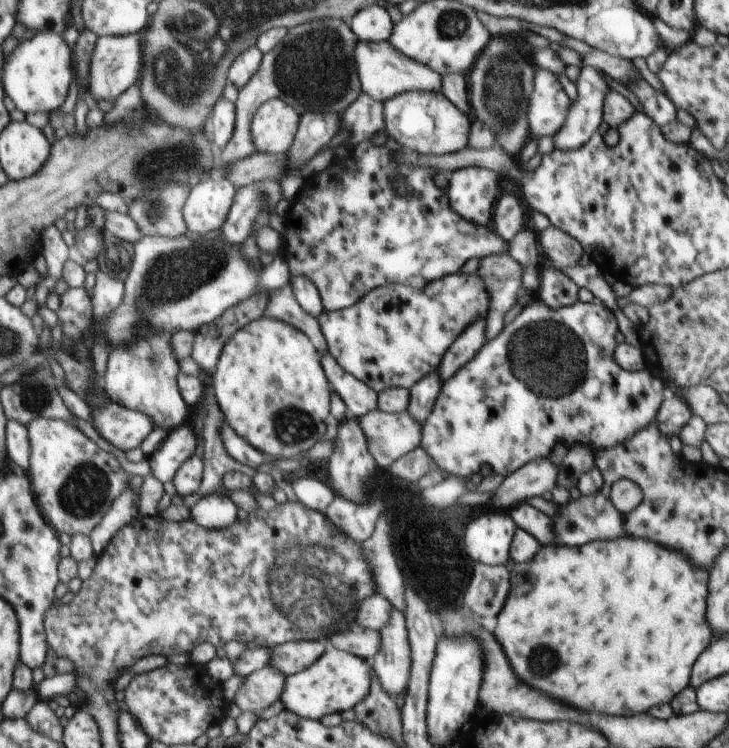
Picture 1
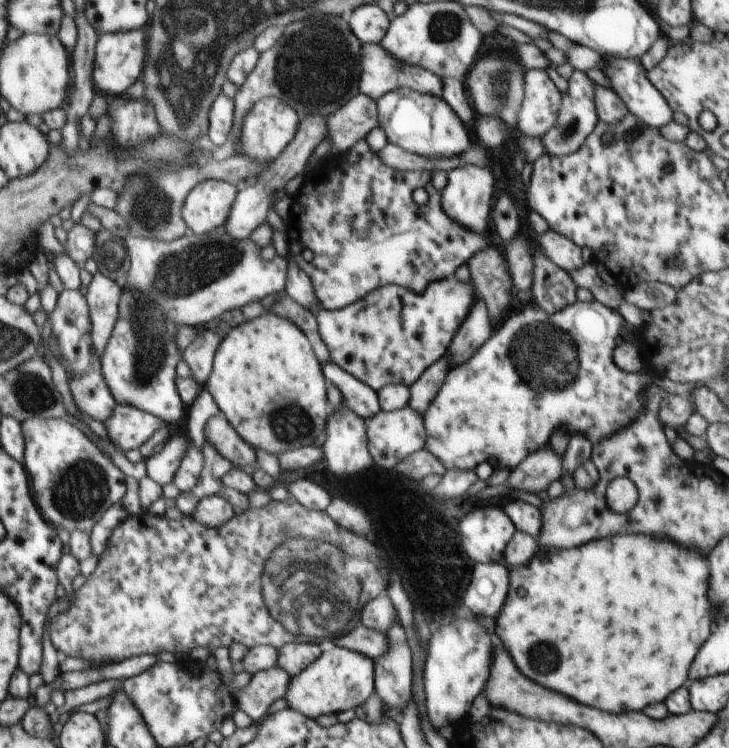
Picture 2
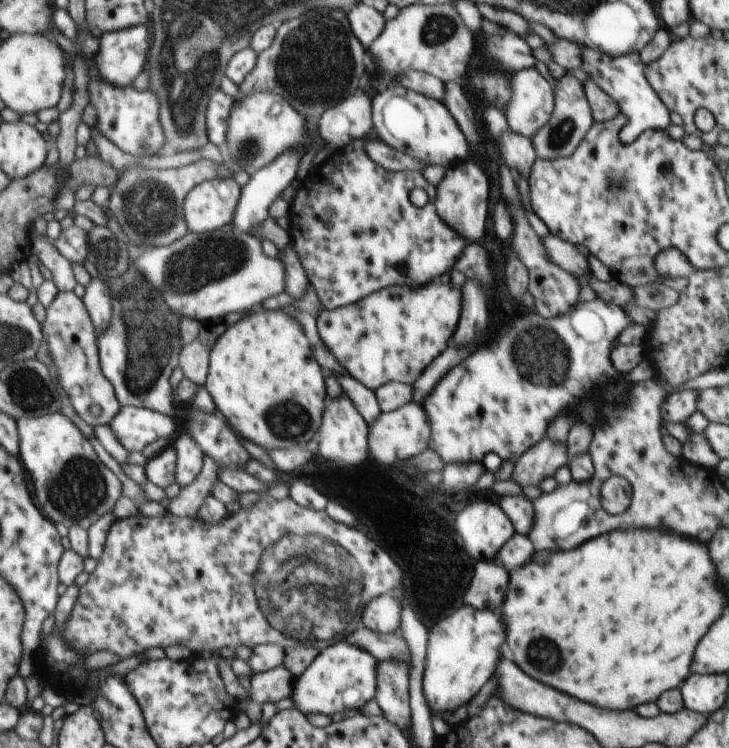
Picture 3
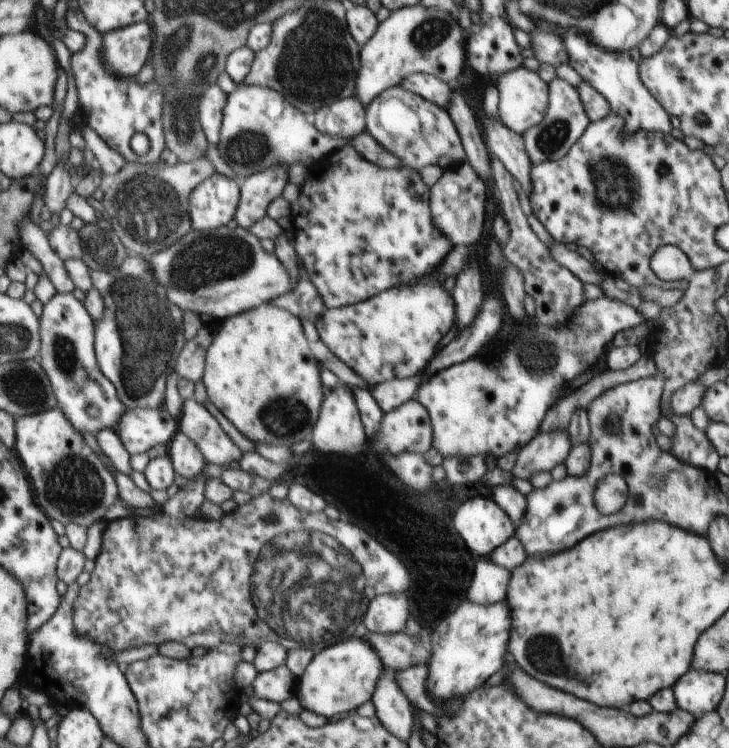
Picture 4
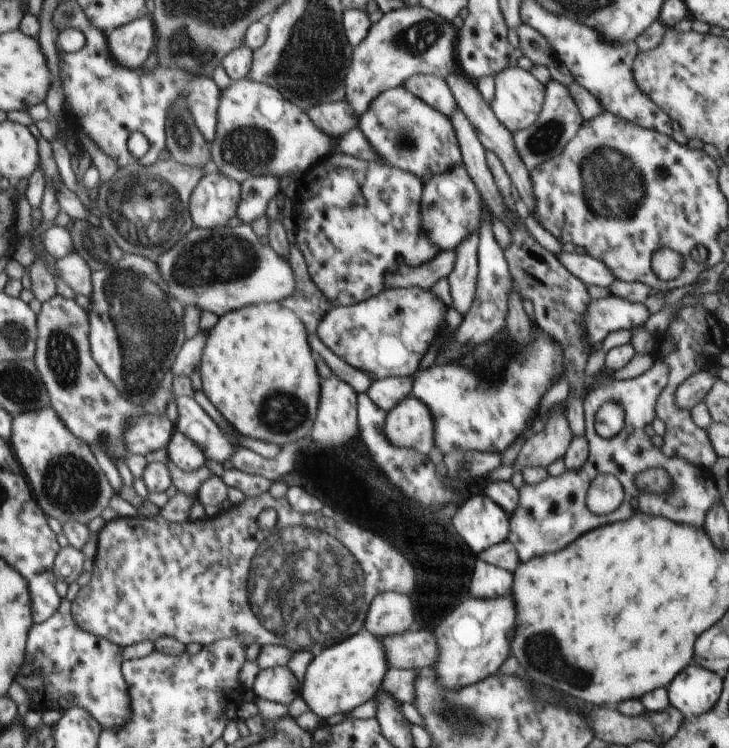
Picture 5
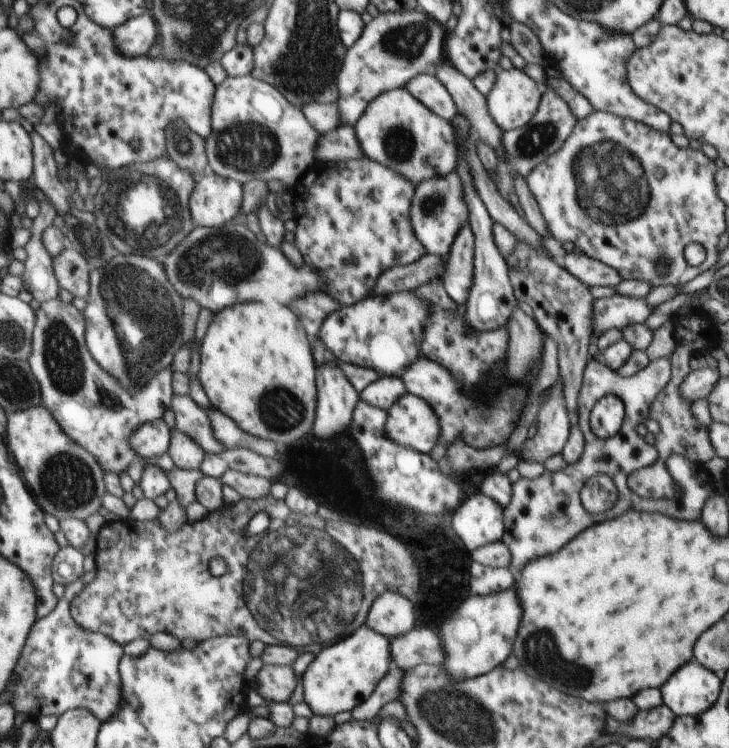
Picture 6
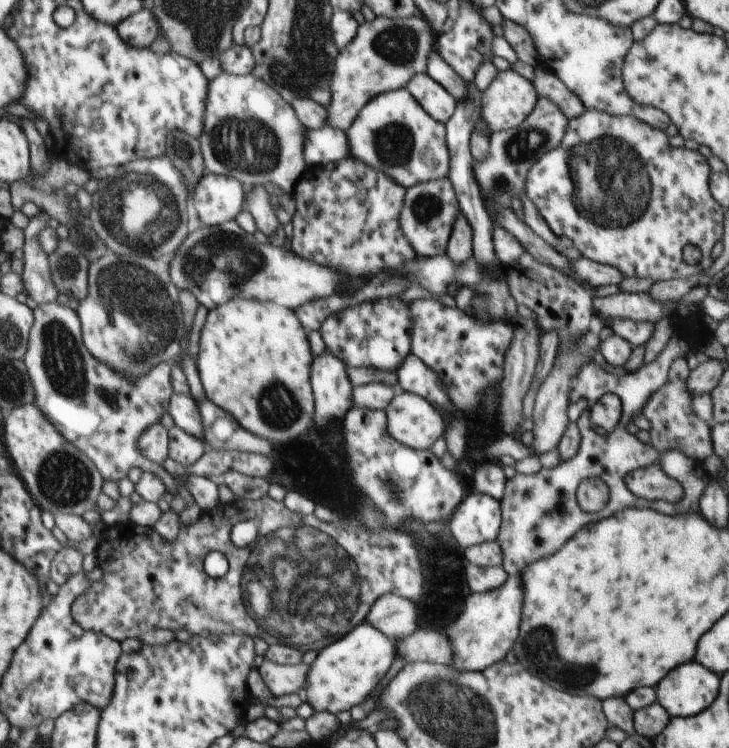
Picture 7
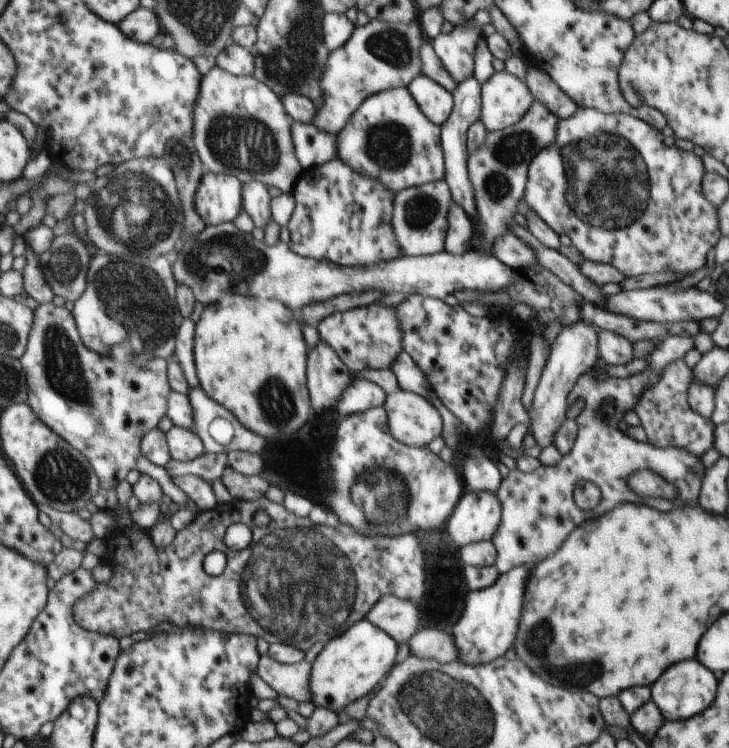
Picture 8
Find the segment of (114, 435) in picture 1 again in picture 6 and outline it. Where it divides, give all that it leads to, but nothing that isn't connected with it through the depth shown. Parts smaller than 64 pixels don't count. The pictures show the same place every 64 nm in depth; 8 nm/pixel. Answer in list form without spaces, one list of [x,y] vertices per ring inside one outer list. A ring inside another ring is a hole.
[[[162,418],[148,421],[136,429],[130,438],[130,445],[142,459],[145,459],[166,453],[170,439],[171,429]]]

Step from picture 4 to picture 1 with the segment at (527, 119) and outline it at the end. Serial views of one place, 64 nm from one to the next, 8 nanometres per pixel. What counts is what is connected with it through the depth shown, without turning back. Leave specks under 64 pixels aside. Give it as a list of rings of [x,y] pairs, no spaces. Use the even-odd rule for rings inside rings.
[[[542,68],[536,70],[526,111],[530,137],[554,136],[564,126],[571,104],[555,73]]]

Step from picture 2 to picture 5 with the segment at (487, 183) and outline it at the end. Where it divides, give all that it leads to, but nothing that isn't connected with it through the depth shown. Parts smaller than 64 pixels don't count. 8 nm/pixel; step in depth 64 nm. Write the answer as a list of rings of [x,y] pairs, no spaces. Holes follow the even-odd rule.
[[[464,164],[455,166],[442,174],[432,176],[423,185],[424,188],[421,196],[421,228],[424,227],[429,241],[432,241],[433,245],[438,245],[442,251],[456,249],[463,239],[479,229],[481,223],[479,215],[483,208],[483,198],[480,189],[476,186],[472,178],[469,177]]]

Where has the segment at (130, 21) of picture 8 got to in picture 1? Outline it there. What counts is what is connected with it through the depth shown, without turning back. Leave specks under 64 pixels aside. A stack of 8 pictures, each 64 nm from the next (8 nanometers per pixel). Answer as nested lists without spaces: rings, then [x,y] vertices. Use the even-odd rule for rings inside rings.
[[[136,33],[98,37],[91,56],[87,78],[88,97],[91,98],[92,103],[100,102],[100,100],[114,103],[124,90],[130,89],[132,84],[138,84],[142,65],[143,62],[140,62],[140,40]]]

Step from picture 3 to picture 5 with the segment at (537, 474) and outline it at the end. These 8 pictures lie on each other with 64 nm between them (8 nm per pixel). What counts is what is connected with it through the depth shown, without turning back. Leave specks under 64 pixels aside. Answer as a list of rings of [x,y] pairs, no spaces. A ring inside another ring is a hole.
[[[554,410],[545,422],[545,430],[528,436],[513,464],[514,472],[523,472],[525,468],[550,466],[550,463],[563,458],[572,442],[565,412]]]

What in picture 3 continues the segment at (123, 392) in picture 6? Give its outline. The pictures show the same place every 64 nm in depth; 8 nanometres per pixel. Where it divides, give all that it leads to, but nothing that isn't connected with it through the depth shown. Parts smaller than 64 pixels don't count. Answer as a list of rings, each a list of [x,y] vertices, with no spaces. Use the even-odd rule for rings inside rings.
[[[59,291],[46,309],[46,314],[44,334],[48,337],[50,354],[60,373],[60,385],[69,395],[71,404],[84,422],[92,427],[110,425],[120,413],[122,404],[115,394],[112,382],[102,371],[97,336],[86,303],[76,296],[74,291]]]

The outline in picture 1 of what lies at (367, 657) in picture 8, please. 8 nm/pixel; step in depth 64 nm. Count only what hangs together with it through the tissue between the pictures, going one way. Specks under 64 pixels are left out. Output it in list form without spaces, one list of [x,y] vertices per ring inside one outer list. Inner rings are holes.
[[[328,648],[312,666],[286,677],[281,703],[296,716],[320,721],[322,716],[354,708],[366,698],[371,685],[372,663],[367,659]]]

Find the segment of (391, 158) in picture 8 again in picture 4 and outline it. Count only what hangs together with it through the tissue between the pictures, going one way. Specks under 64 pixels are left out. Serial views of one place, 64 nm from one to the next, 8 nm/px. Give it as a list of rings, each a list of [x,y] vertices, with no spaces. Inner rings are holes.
[[[402,85],[387,88],[376,96],[367,106],[366,120],[366,132],[370,133],[382,148],[388,150],[390,154],[396,155],[403,162],[403,166],[418,172],[428,164],[440,166],[444,170],[454,168],[467,158],[460,135],[446,108],[427,101]]]

